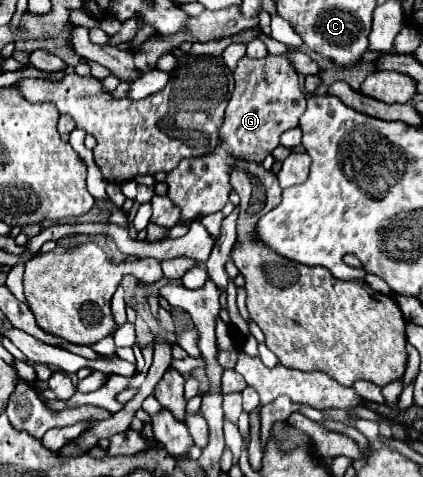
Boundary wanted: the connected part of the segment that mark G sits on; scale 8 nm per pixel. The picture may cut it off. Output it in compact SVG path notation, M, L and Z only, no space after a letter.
M243 56L233 72L235 76L235 90L227 102L225 108L225 120L219 132L219 144L213 152L209 152L207 156L197 156L197 158L185 158L179 162L179 166L175 170L171 170L167 174L167 196L173 200L173 204L181 210L181 220L199 220L201 216L219 212L227 202L229 202L229 194L231 194L231 172L237 164L237 160L247 160L247 162L257 162L261 164L265 160L265 156L269 156L277 146L279 146L279 138L285 130L291 130L295 126L299 126L299 116L305 112L307 108L307 98L299 86L299 74L293 68L291 60L287 56L265 56L265 58L249 58Z

